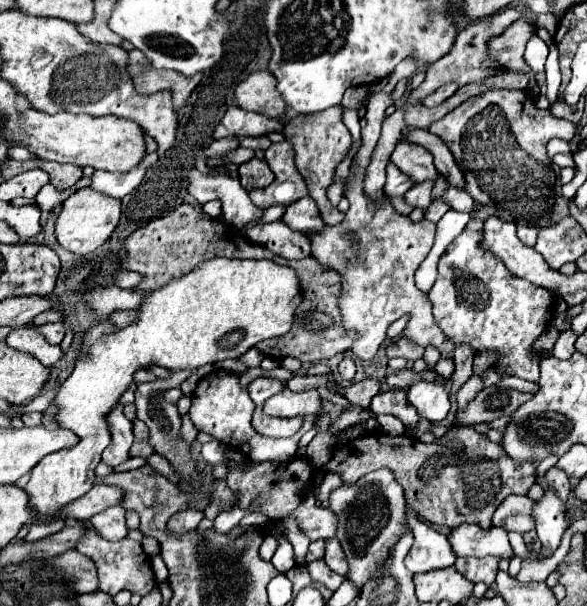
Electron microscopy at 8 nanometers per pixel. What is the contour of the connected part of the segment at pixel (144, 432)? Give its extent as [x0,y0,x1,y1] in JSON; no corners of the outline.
[131,419,153,457]

